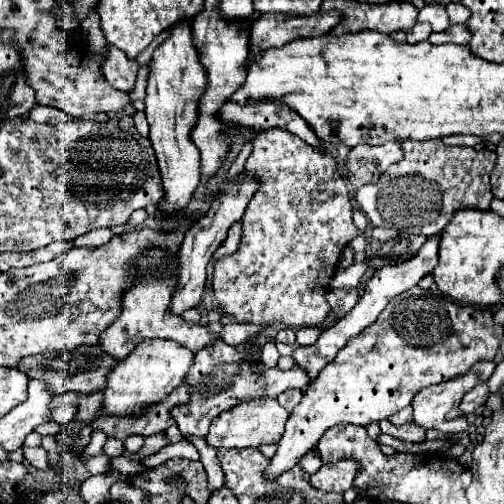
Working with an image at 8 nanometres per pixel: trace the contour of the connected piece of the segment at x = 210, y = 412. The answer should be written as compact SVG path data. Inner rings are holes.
M219 339L217 343L213 343L207 349L201 349L195 355L189 373L185 375L185 381L189 381L189 405L177 405L177 409L173 409L173 417L177 421L179 431L183 435L189 435L189 441L197 447L200 461L207 473L207 485L211 493L215 489L221 489L225 483L225 475L221 473L221 465L217 461L217 449L205 443L205 433L209 431L213 417L245 401L261 399L261 397L277 397L291 387L305 389L305 385L309 383L309 375L299 365L295 365L291 371L281 371L277 367L261 365L261 371L263 373L257 375L255 367L249 361L241 361L239 355L233 355L233 347Z

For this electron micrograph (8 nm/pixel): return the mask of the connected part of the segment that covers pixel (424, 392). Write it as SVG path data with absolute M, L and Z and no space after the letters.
M477 361L469 373L445 381L441 385L431 385L421 389L413 399L413 421L425 429L443 431L447 413L461 403L463 395L469 393L479 381L487 381L495 369L495 361Z

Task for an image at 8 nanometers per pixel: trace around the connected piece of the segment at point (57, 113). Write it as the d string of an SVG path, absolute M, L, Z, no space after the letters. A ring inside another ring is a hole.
M35 105L29 113L29 117L35 123L49 123L49 125L57 125L61 121L67 121L67 113L57 109L57 107L43 107L43 105Z

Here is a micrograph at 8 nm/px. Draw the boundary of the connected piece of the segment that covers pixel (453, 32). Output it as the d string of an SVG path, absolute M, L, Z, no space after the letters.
M461 23L461 25L451 25L447 31L449 31L453 43L463 43L463 45L469 43L469 29L465 29L465 23Z

